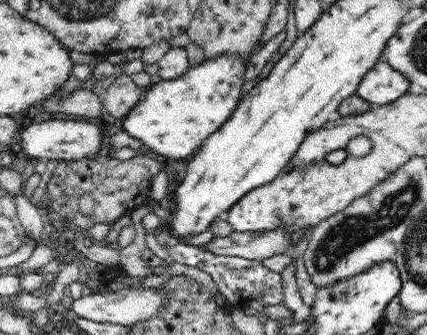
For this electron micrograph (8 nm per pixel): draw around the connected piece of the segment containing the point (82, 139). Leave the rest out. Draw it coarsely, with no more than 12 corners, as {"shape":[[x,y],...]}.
{"shape":[[50,120],[20,132],[27,160],[94,158],[94,124]]}

